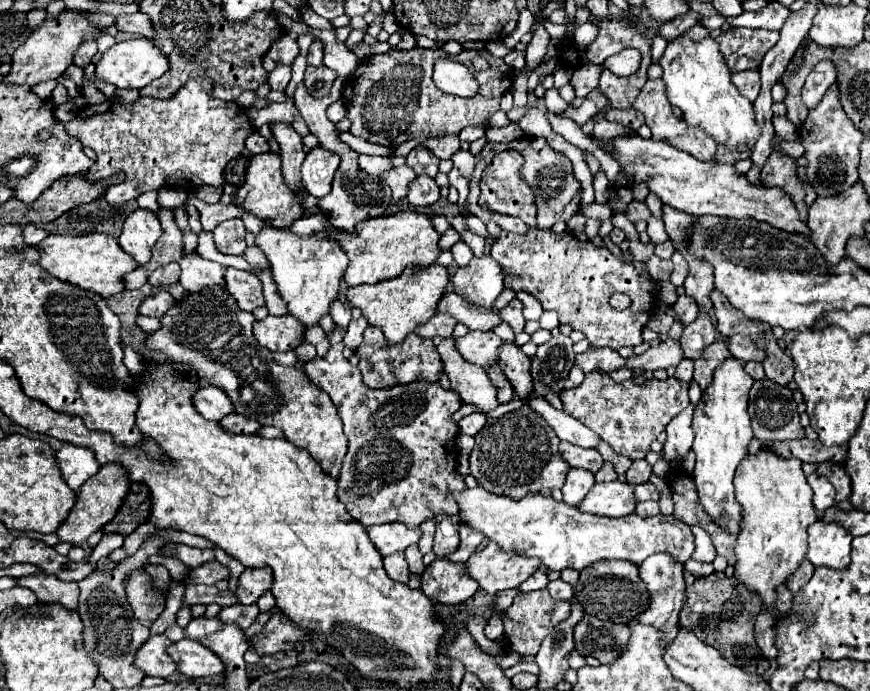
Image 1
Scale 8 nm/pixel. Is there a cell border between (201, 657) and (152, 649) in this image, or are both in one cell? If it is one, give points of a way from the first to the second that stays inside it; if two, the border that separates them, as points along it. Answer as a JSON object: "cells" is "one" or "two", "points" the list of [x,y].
{"cells":"two","points":[[173,642],[167,648],[167,652],[168,655],[174,660],[174,663],[176,663],[177,670]]}

